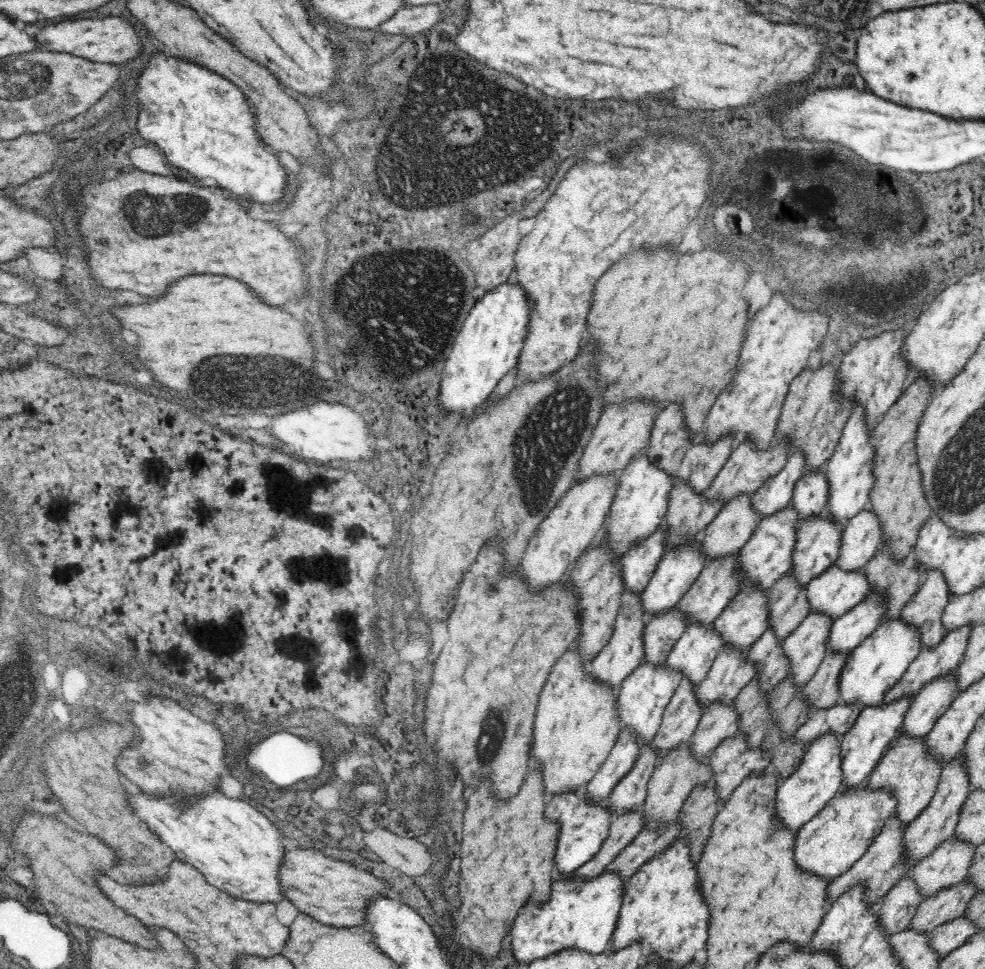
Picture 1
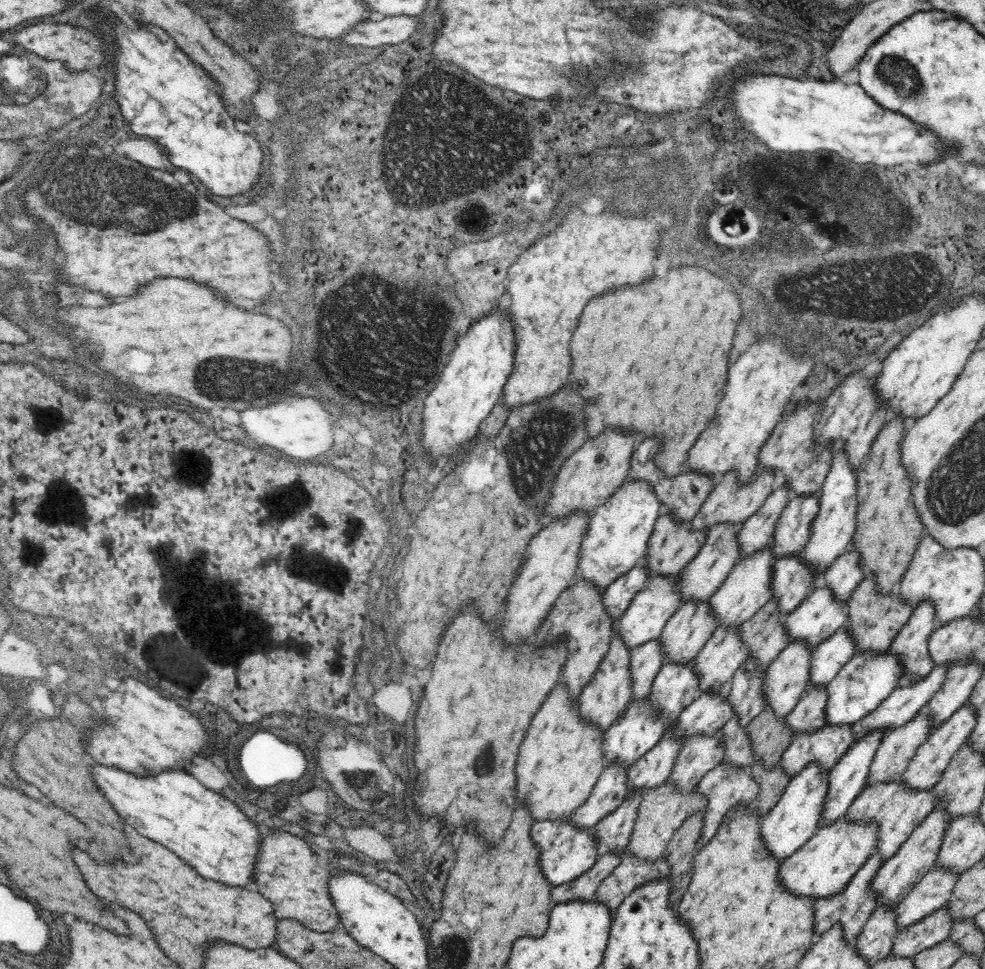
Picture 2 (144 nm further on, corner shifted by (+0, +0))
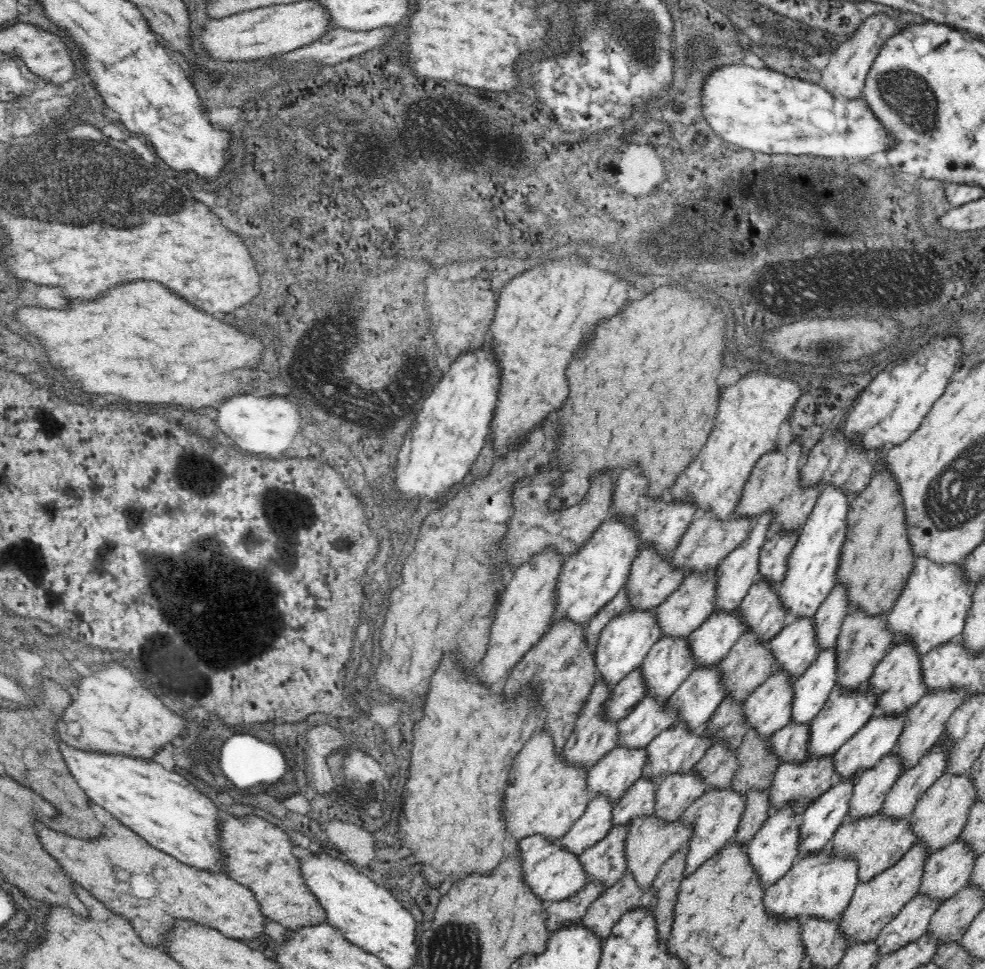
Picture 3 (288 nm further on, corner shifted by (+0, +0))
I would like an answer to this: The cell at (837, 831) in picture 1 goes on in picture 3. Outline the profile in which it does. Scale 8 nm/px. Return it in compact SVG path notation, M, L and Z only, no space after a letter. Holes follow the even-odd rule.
M824 846L816 852L808 852L796 860L796 864L780 876L774 884L766 888L764 904L768 904L770 912L782 914L786 918L800 916L800 922L808 916L822 916L826 920L840 918L844 910L850 906L856 888L860 884L860 860L856 854L838 852L830 846Z

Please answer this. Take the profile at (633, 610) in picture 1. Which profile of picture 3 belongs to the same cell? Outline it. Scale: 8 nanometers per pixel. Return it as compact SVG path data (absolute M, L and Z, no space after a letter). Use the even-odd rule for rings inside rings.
M600 674L598 680L594 682L592 690L584 698L584 702L580 706L580 714L576 718L576 726L574 726L570 738L568 738L568 744L562 750L564 756L570 762L584 762L590 768L592 764L596 764L596 760L600 756L604 756L608 750L614 750L614 746L618 744L618 740L620 740L620 720L612 720L606 714L606 704L608 704L608 700L612 696L612 690L614 690L614 684L606 682L602 678L602 674Z

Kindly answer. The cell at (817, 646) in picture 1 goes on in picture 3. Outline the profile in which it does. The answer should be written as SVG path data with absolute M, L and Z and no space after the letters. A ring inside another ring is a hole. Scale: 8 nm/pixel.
M774 666L774 672L770 678L766 678L744 702L744 714L746 720L758 728L764 738L772 738L778 730L782 730L792 720L792 704L796 696L796 674L788 674L784 666Z

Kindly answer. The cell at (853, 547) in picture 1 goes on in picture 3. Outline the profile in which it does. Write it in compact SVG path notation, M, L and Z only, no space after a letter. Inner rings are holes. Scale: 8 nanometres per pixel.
M838 580L836 586L832 588L832 592L828 594L828 598L820 604L818 612L814 614L816 636L818 636L822 650L838 644L842 622L848 616L850 606L852 606L852 602L848 596L848 588L844 586L844 582Z

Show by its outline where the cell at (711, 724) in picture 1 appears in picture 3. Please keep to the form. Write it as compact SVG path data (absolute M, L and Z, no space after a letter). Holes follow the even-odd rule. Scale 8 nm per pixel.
M696 766L682 772L668 772L658 780L656 794L656 812L666 816L668 820L682 818L688 806L708 788L702 774L698 774Z

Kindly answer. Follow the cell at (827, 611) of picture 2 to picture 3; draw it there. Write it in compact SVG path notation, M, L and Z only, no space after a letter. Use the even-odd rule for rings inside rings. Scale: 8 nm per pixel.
M792 618L778 636L770 642L776 664L784 666L788 674L796 674L796 680L816 662L822 646L816 636L816 624L812 618Z

